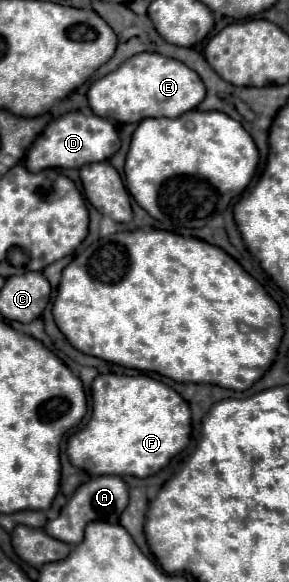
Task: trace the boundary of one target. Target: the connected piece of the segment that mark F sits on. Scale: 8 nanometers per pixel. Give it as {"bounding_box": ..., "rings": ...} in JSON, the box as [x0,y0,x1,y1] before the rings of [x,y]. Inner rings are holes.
{"bounding_box":[67,375,191,477],"rings":[[[99,375],[91,385],[93,413],[87,427],[67,441],[71,465],[89,475],[149,477],[189,445],[191,409],[169,385],[147,375]]]}

